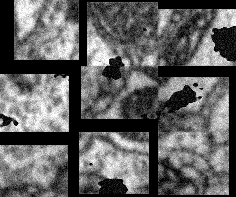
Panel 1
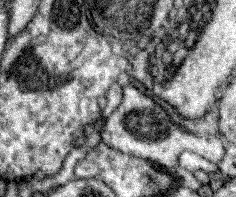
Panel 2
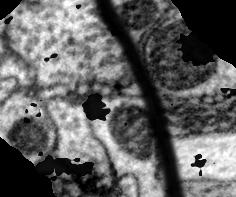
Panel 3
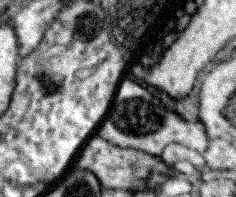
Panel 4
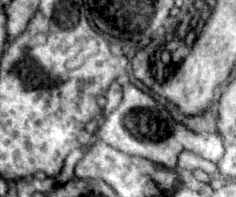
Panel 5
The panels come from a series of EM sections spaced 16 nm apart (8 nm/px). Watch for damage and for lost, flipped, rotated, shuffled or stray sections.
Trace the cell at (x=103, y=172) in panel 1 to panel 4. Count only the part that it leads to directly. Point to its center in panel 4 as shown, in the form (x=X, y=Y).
(x=117, y=168)

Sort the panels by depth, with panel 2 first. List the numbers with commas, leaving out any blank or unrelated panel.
2, 5, 3, 4, 1

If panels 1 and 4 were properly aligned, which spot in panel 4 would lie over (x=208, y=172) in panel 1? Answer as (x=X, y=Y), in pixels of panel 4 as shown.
(x=204, y=168)

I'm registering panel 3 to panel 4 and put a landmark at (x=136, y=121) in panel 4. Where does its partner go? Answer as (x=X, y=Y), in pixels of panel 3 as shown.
(x=133, y=133)

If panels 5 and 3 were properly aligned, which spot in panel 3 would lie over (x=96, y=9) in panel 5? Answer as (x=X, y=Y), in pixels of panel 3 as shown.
(x=159, y=35)

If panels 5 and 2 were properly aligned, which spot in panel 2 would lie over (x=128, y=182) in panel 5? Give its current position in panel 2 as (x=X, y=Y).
(x=128, y=182)

